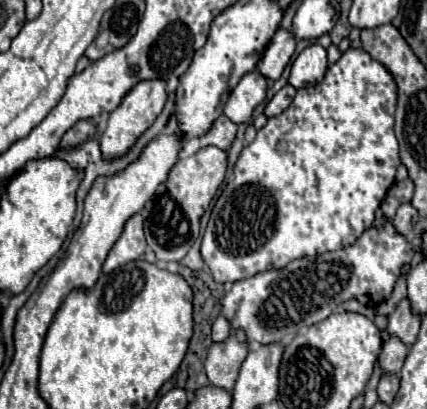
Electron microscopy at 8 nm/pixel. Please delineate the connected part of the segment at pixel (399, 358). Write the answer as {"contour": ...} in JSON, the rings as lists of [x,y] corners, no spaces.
{"contour":[[[391,336],[383,342],[383,350],[379,354],[379,364],[385,372],[393,372],[393,374],[399,374],[401,372],[401,366],[407,358],[407,352],[409,352],[409,346],[401,342],[401,338],[397,336]]]}

